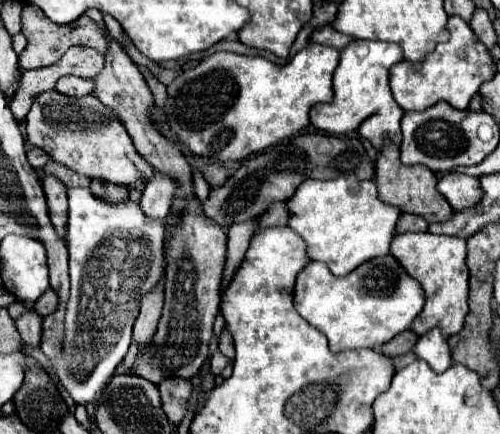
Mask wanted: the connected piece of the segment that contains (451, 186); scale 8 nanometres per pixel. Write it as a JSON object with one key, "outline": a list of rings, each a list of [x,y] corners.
{"outline":[[[448,174],[438,180],[440,194],[450,202],[456,212],[466,208],[474,208],[482,202],[484,192],[480,188],[480,180],[466,174]]]}

